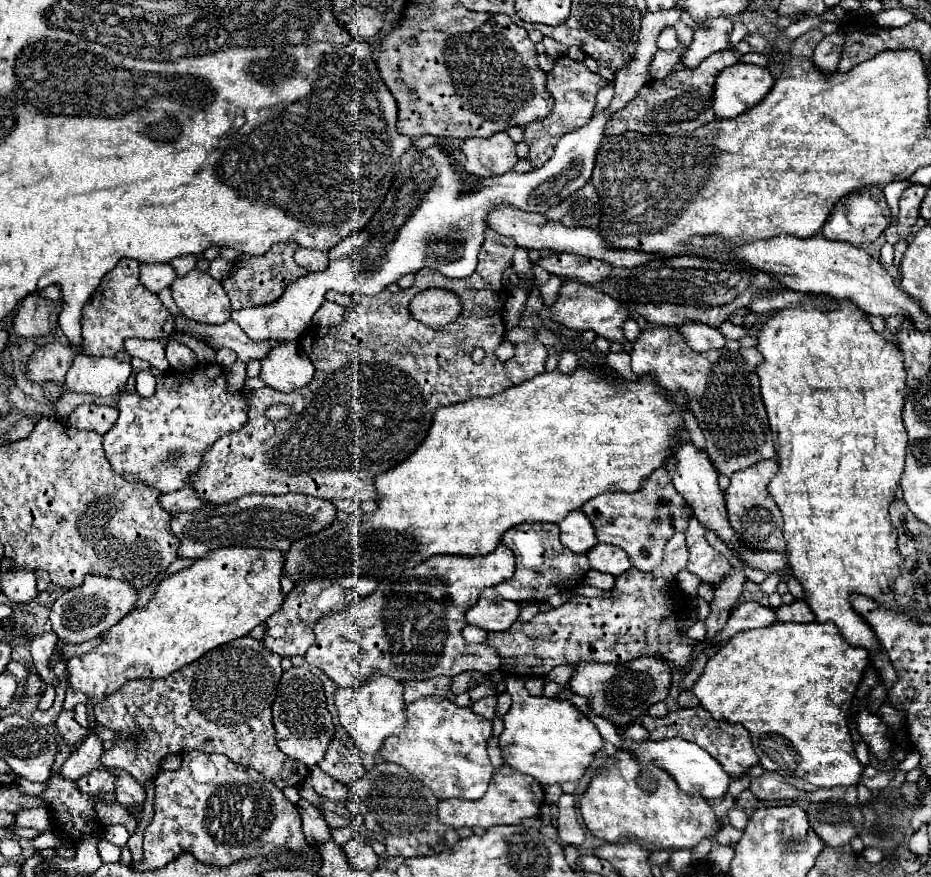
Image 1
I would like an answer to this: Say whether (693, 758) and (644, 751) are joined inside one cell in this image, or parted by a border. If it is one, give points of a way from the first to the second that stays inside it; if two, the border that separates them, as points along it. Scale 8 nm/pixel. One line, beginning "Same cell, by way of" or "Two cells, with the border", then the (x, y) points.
Same cell, by way of (669, 757)

